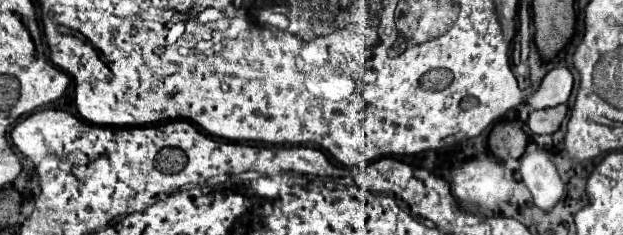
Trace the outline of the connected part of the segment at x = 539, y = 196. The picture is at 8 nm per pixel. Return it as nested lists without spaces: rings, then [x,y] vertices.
[[[546,151],[526,153],[520,159],[520,175],[530,189],[536,207],[542,211],[552,211],[562,197],[564,183]]]

